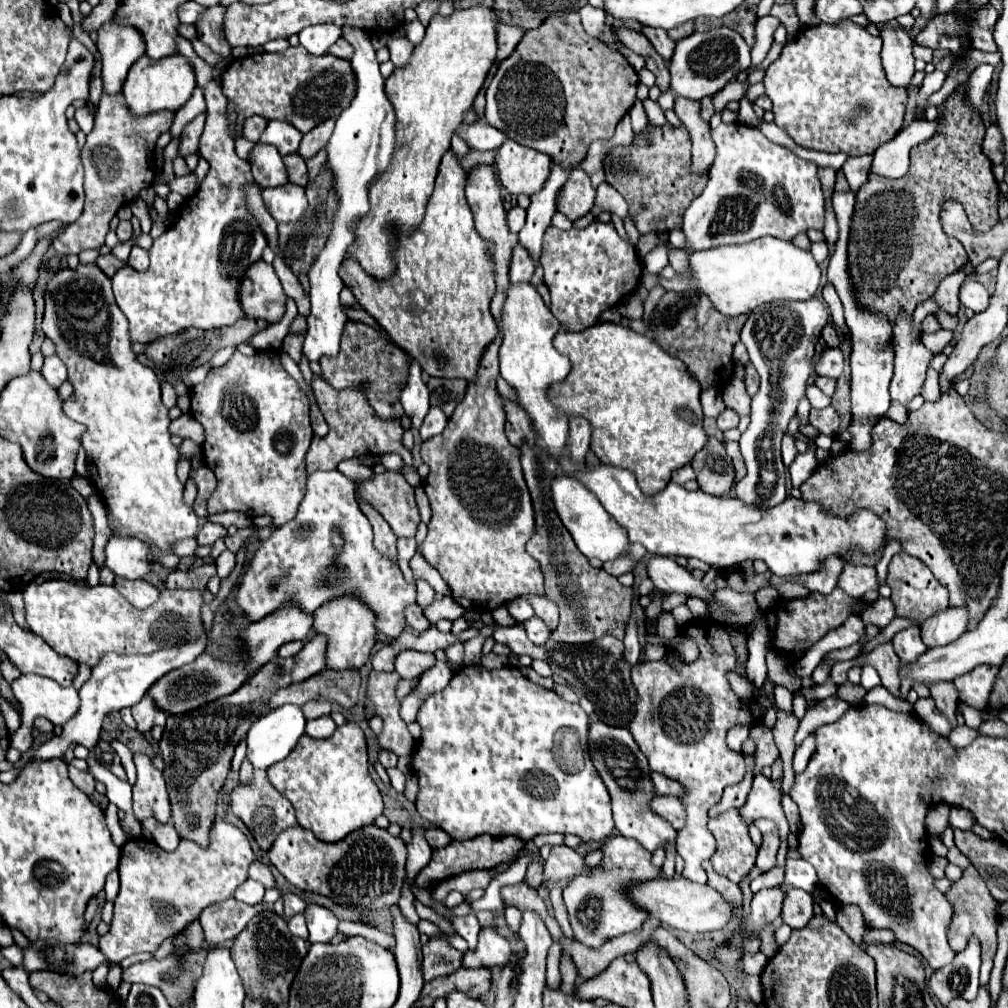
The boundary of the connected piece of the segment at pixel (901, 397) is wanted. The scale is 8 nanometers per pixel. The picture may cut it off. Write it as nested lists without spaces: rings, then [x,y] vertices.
[[[900,313],[900,319],[894,325],[894,377],[890,383],[892,399],[906,405],[914,395],[920,393],[926,379],[926,369],[934,357],[916,335],[912,335],[912,319],[908,313]]]

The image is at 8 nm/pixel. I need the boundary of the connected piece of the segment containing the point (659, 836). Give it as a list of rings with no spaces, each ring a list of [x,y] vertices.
[[[590,721],[588,751],[590,751],[592,763],[598,771],[598,775],[602,777],[604,785],[608,787],[616,829],[624,837],[630,837],[630,839],[636,839],[638,843],[642,843],[650,853],[656,847],[664,847],[668,841],[674,841],[676,829],[670,827],[664,819],[658,819],[658,815],[652,815],[652,809],[648,807],[648,801],[654,793],[652,781],[650,781],[650,769],[648,769],[646,757],[636,747],[636,741],[632,739],[630,731],[626,727],[612,727],[602,721]]]

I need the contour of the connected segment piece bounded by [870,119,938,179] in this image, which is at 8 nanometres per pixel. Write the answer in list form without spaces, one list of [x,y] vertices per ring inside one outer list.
[[[912,121],[904,127],[892,141],[884,143],[876,153],[870,165],[870,173],[886,177],[886,179],[900,179],[908,173],[908,155],[910,149],[918,143],[928,141],[938,127],[936,121]]]

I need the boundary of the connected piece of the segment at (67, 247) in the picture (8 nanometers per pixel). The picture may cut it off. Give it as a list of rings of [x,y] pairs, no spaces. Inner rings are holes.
[[[102,93],[94,115],[94,129],[86,137],[86,145],[82,147],[82,163],[86,171],[84,213],[80,215],[78,221],[66,225],[62,233],[54,235],[52,247],[60,255],[72,255],[72,253],[78,255],[84,249],[100,249],[104,245],[108,225],[116,215],[116,211],[126,203],[126,199],[136,199],[140,189],[152,185],[154,145],[156,139],[172,127],[172,121],[174,121],[172,111],[158,111],[152,117],[148,115],[132,117],[122,93],[116,95]]]

